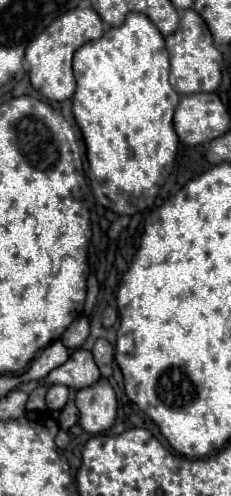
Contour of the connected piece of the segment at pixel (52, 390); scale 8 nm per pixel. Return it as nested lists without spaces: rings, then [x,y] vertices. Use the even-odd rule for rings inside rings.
[[[53,385],[47,391],[47,409],[49,411],[59,411],[63,409],[63,405],[67,403],[69,397],[69,389],[65,385]]]

